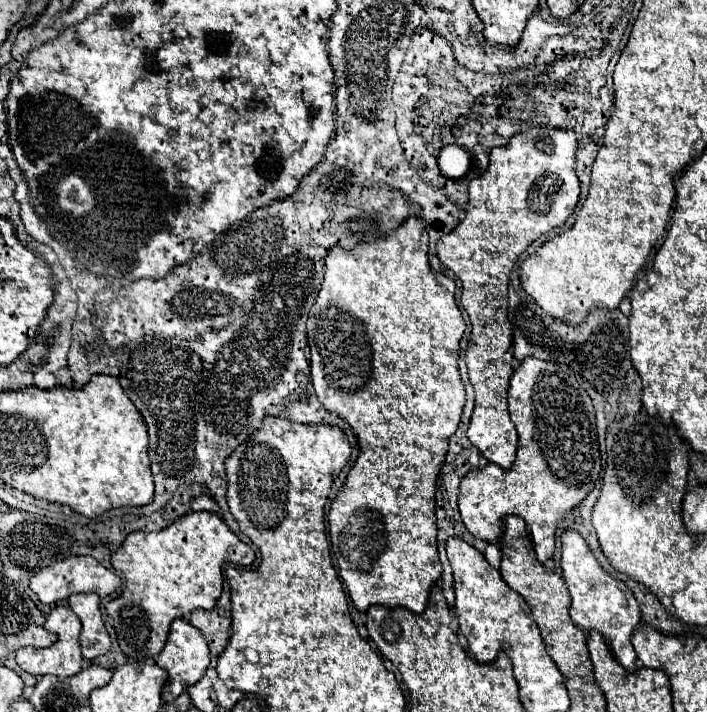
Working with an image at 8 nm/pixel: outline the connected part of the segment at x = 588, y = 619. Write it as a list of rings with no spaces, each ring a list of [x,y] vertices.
[[[564,530],[564,534],[562,534],[560,566],[562,566],[564,580],[568,584],[570,596],[572,596],[572,606],[570,606],[572,622],[584,630],[596,628],[604,636],[604,640],[610,644],[610,650],[616,656],[616,660],[626,670],[634,672],[638,668],[638,664],[636,664],[636,652],[632,648],[630,638],[632,638],[636,624],[640,624],[640,608],[638,608],[638,602],[634,600],[634,594],[630,592],[630,588],[622,580],[608,574],[598,564],[590,546],[582,538],[582,534],[576,530]]]

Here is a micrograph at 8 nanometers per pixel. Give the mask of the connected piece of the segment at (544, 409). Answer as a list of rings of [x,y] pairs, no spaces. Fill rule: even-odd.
[[[524,358],[520,366],[512,372],[510,388],[508,388],[508,412],[518,430],[518,450],[514,464],[504,470],[498,464],[486,464],[484,468],[470,470],[460,482],[458,508],[462,522],[468,532],[486,542],[498,542],[500,538],[500,522],[504,516],[514,514],[526,520],[530,530],[536,558],[546,562],[554,552],[554,534],[558,522],[570,512],[582,498],[594,488],[594,482],[600,474],[600,450],[596,436],[596,418],[594,406],[586,390],[578,384],[578,380],[566,374],[558,364],[544,362],[538,358]]]

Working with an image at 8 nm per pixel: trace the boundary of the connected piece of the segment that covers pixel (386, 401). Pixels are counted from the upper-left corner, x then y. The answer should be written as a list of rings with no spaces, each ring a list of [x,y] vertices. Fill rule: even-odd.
[[[418,216],[406,218],[398,228],[394,228],[390,234],[376,238],[374,242],[362,242],[350,250],[344,250],[340,246],[330,248],[330,254],[324,260],[324,280],[322,288],[318,292],[316,302],[312,304],[310,316],[308,316],[308,346],[312,352],[310,358],[310,368],[312,368],[312,384],[316,390],[316,396],[320,402],[328,408],[328,412],[334,412],[342,416],[354,430],[360,446],[360,456],[356,458],[354,466],[350,468],[340,492],[332,500],[330,514],[328,514],[328,534],[332,542],[332,550],[338,560],[338,574],[346,582],[348,594],[358,610],[368,610],[372,604],[384,604],[384,606],[404,606],[414,614],[420,614],[426,604],[430,590],[436,580],[442,576],[442,564],[438,560],[438,550],[436,550],[436,516],[434,516],[434,486],[436,486],[436,476],[446,460],[446,444],[448,438],[456,432],[466,400],[464,384],[460,380],[458,372],[458,350],[460,350],[460,340],[466,330],[462,312],[456,306],[454,292],[456,284],[452,278],[448,278],[442,272],[434,272],[428,262],[428,234],[424,230],[424,222]]]

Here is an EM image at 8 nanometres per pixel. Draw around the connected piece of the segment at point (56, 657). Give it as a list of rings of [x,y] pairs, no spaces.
[[[56,606],[48,616],[46,616],[46,622],[44,622],[44,628],[50,630],[50,632],[56,632],[58,634],[58,642],[50,648],[20,648],[16,652],[16,662],[22,670],[30,672],[30,674],[54,674],[58,678],[68,678],[68,676],[74,676],[82,670],[82,652],[80,652],[80,642],[78,642],[78,636],[80,636],[80,620],[78,616],[66,608],[66,606]]]

